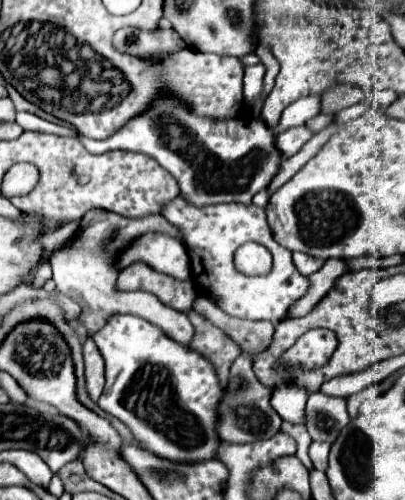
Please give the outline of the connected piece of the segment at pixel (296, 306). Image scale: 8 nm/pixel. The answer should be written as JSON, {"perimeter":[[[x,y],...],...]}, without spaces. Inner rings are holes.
{"perimeter":[[[330,259],[326,261],[316,273],[308,277],[308,291],[302,298],[296,301],[287,313],[289,317],[302,317],[308,314],[312,307],[328,293],[328,289],[334,285],[334,281],[346,273],[346,263],[340,259]]]}

